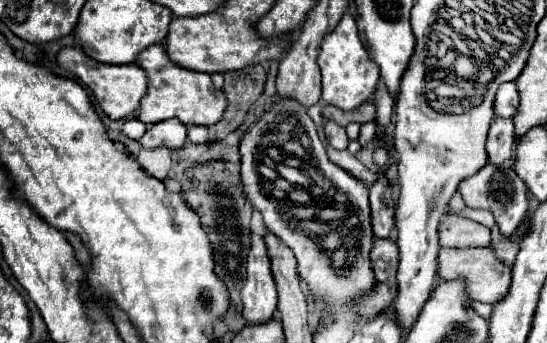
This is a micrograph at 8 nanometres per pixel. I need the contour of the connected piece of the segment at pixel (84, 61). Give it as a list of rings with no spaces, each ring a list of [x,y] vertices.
[[[79,47],[61,49],[57,53],[57,63],[59,63],[59,67],[63,67],[69,73],[73,73],[75,77],[79,77],[93,91],[99,107],[113,121],[125,119],[127,115],[137,111],[139,109],[139,99],[147,91],[145,71],[139,65],[133,65],[133,63],[127,63],[127,65],[103,65],[103,63],[97,63],[97,61],[89,59]]]

